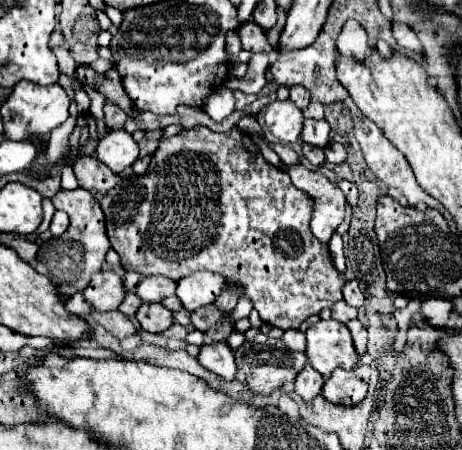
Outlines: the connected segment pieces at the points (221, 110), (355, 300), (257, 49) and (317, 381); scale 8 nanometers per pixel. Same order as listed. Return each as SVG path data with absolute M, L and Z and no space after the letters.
M220 85L220 89L214 95L210 95L210 117L214 121L222 121L234 109L236 109L236 99L234 99L232 91L228 87L222 87Z
M346 281L342 295L344 295L344 301L352 307L362 307L362 303L364 303L364 295L362 295L360 287L354 285L354 281Z
M248 21L248 25L242 25L238 29L238 33L240 33L242 49L246 49L250 53L268 53L270 51L270 43L266 39L266 31L260 29L254 21Z
M306 365L306 367L296 375L294 391L296 391L306 403L310 403L316 395L320 395L322 385L324 385L324 377L322 377L320 373L316 373L316 369L314 369L312 365Z

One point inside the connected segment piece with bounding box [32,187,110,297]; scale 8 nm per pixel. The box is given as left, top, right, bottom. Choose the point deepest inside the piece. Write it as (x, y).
(70, 260)

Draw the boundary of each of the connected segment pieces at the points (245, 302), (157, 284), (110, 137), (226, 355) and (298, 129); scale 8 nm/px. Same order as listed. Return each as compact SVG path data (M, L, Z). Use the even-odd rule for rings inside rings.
M244 297L244 299L240 299L238 305L234 307L234 311L232 311L232 319L238 321L238 319L242 319L242 317L248 317L250 311L252 311L252 301L250 301L248 297Z
M154 275L154 277L144 277L134 291L146 303L160 303L162 299L172 297L176 293L176 285L178 283L168 277Z
M124 129L110 131L104 139L100 139L96 147L96 157L114 173L120 173L122 169L130 167L138 159L138 155L140 155L138 143Z
M212 341L204 343L200 347L198 361L212 373L224 377L226 381L232 381L236 375L236 361L234 351L230 349L228 341Z
M274 101L266 107L266 125L270 129L270 133L280 141L280 143L294 143L298 141L300 133L302 133L302 123L304 123L304 115L302 111L290 101Z

